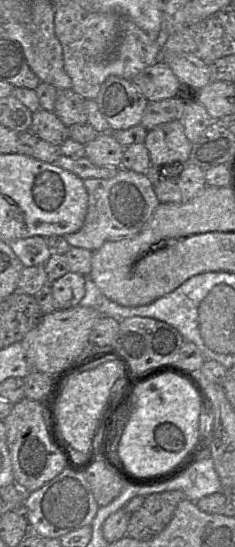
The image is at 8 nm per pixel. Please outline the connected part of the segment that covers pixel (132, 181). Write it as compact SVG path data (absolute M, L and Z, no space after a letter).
M119 168L112 178L85 179L84 185L88 192L88 211L84 224L77 232L63 237L70 247L79 247L91 252L98 250L108 241L121 240L139 233L160 203L146 174L124 168Z

